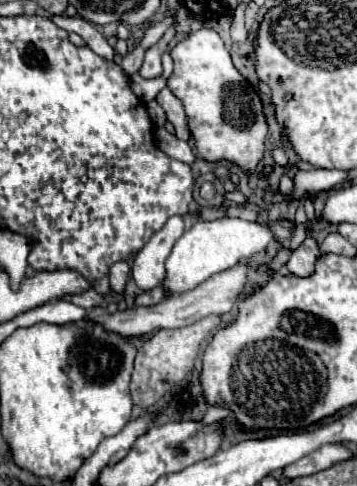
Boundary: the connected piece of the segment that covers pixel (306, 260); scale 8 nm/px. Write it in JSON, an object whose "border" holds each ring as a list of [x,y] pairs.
{"border":[[[306,237],[304,243],[302,243],[296,251],[292,251],[292,257],[290,257],[290,261],[286,263],[286,267],[288,267],[288,271],[290,271],[292,275],[308,277],[308,275],[312,275],[312,271],[314,271],[314,263],[316,263],[318,255],[320,255],[318,243],[316,243],[312,237]]]}

